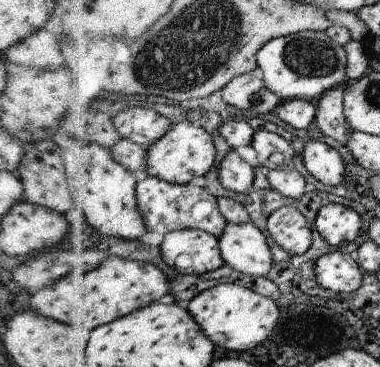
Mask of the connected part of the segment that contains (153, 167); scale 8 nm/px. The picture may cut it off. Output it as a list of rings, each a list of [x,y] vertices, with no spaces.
[[[184,121],[173,125],[172,130],[148,148],[147,175],[163,178],[179,185],[190,184],[196,176],[207,176],[218,162],[218,145],[214,134],[202,128],[199,122]]]

